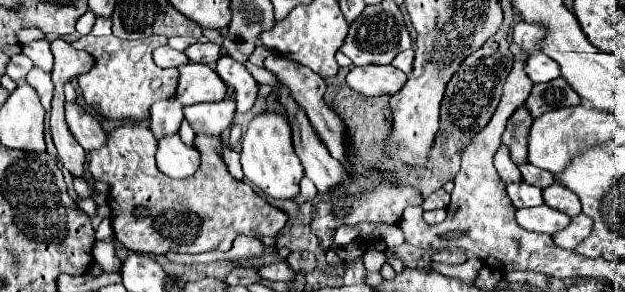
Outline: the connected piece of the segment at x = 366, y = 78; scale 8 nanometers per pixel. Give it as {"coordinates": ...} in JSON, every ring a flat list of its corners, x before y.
{"coordinates":[[365,65,353,67,347,75,347,83,351,89,361,95,395,95,407,81,407,75,395,69,393,65]]}

